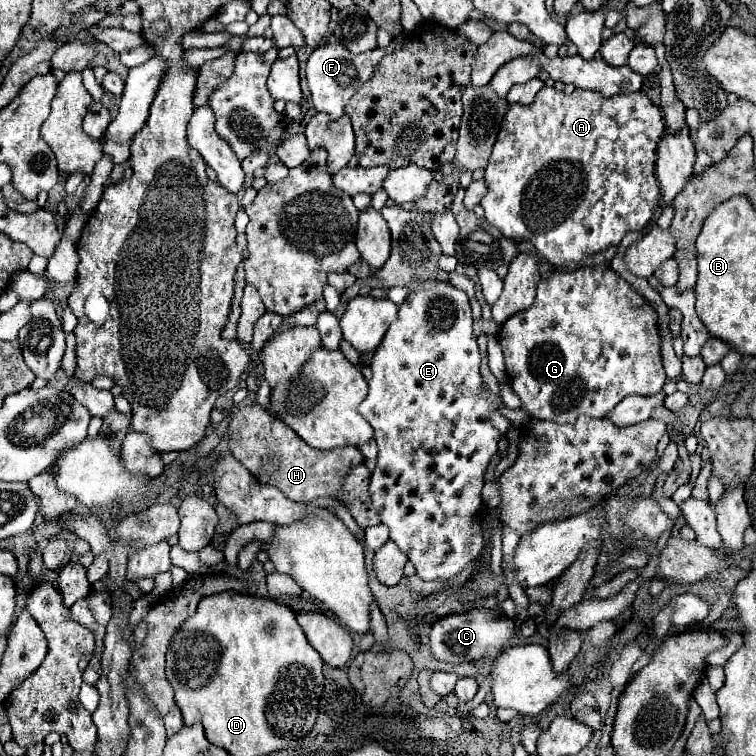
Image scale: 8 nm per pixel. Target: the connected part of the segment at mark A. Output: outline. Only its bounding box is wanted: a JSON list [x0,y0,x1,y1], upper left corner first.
[480,87,664,267]

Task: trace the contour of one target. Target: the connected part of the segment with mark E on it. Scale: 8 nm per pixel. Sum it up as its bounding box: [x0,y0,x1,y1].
[360,283,500,581]

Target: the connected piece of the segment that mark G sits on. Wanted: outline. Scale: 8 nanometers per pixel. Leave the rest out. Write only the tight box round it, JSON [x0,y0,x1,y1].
[498,265,666,423]

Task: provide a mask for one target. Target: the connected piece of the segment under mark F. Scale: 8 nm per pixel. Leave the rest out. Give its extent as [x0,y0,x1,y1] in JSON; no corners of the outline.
[306,43,386,121]

